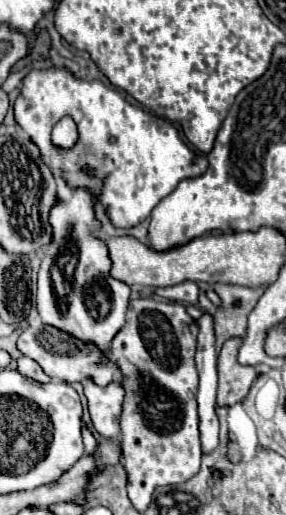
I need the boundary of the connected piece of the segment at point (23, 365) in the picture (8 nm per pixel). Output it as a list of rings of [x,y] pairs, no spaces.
[[[21,356],[19,360],[17,360],[17,364],[19,364],[19,372],[23,374],[23,376],[27,376],[27,378],[31,378],[31,380],[35,380],[35,382],[41,382],[41,384],[45,384],[45,382],[49,382],[51,378],[41,370],[41,366],[37,366],[37,362],[33,362],[31,358],[25,358],[25,356]]]

